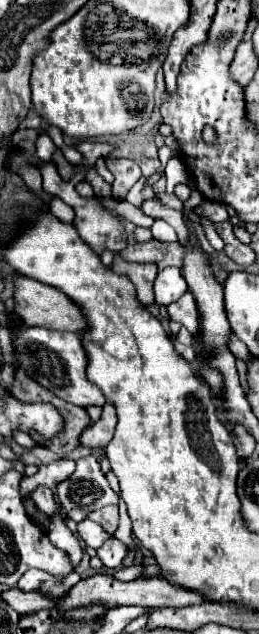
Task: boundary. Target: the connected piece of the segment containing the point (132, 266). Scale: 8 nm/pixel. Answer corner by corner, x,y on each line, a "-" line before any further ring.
115,254
111,270
119,276
127,276
135,286
135,296
143,306
153,304
153,280
157,276
157,266
151,262
127,262
119,254

